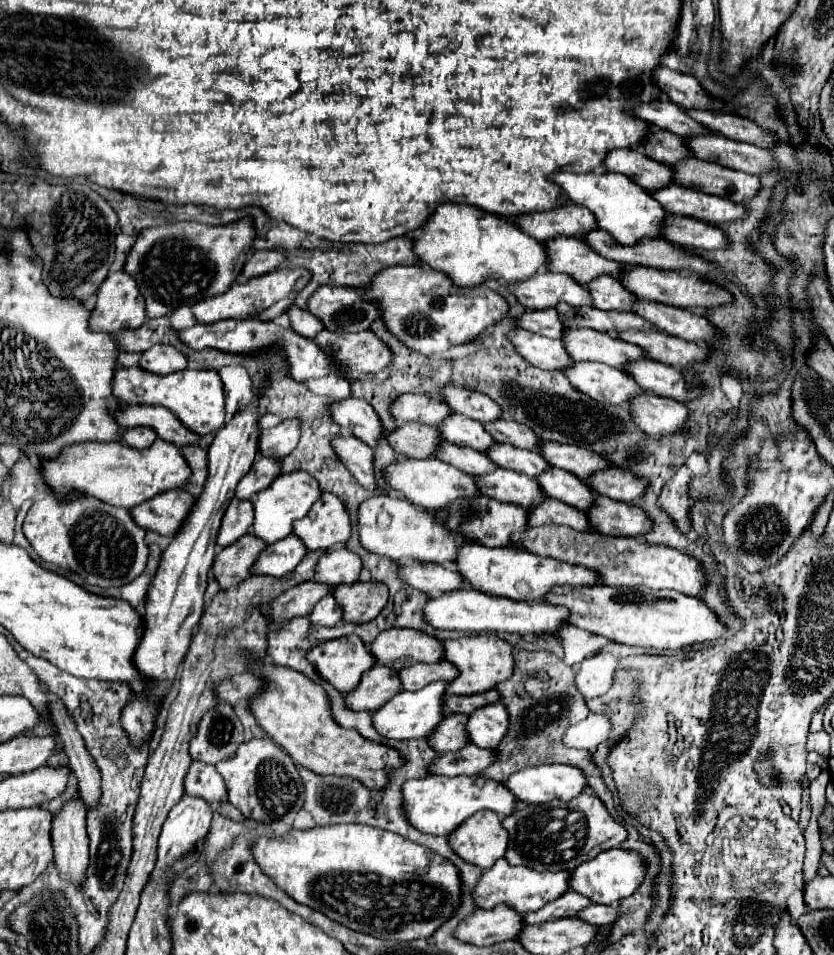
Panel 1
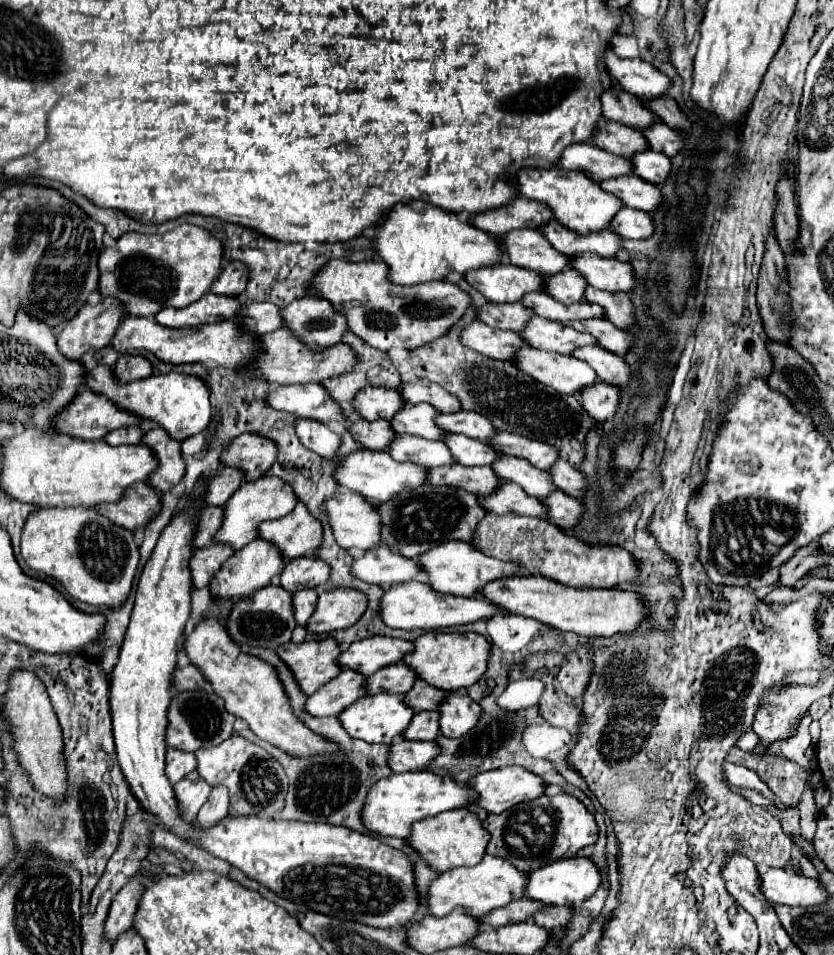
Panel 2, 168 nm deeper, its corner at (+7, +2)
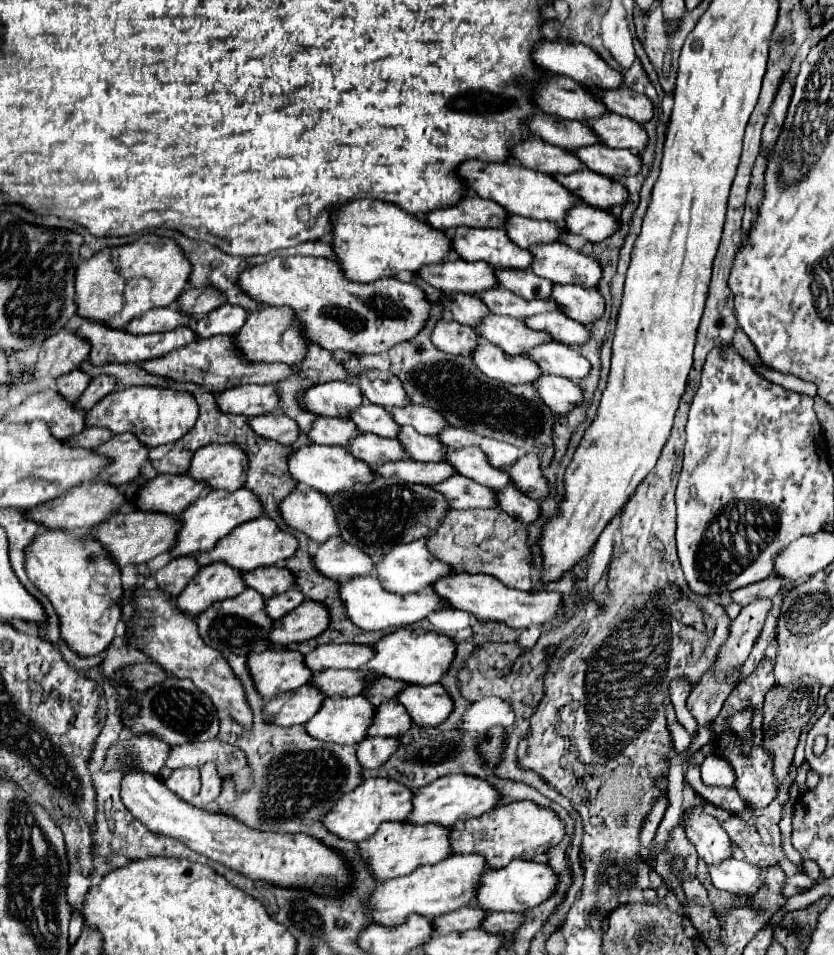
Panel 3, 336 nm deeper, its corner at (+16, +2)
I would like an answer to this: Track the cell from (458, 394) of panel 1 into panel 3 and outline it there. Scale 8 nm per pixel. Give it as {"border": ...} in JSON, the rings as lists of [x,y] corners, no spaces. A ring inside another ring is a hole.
{"border":[[[386,371],[362,373],[358,375],[358,385],[368,401],[382,407],[408,407],[408,403],[412,403],[400,379],[396,379],[396,375],[392,373]]]}

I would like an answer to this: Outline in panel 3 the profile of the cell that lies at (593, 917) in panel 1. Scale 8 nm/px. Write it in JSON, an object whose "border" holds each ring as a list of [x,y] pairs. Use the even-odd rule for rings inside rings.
{"border":[[[490,913],[486,915],[482,927],[490,933],[514,933],[524,923],[524,915],[516,913]]]}

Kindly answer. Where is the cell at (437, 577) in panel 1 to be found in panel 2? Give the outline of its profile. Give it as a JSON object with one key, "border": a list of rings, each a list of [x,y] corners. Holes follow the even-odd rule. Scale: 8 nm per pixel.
{"border":[[[385,545],[367,549],[363,557],[353,559],[351,565],[353,577],[379,585],[381,589],[385,589],[389,583],[403,583],[405,579],[415,579],[415,575],[419,573],[421,571],[417,571],[417,563],[413,563],[413,559],[405,559],[403,555],[389,551]]]}

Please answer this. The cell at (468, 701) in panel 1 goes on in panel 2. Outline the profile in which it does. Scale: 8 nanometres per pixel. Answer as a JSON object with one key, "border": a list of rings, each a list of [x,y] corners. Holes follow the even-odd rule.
{"border":[[[417,679],[413,687],[403,695],[403,703],[413,711],[437,709],[437,703],[441,703],[441,699],[445,699],[445,693],[437,691],[437,687],[429,687],[429,683],[423,683],[421,679]]]}

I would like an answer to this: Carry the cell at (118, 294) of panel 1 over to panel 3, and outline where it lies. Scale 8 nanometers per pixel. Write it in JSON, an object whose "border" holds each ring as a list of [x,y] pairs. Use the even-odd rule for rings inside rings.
{"border":[[[62,329],[42,343],[38,361],[34,365],[34,377],[60,377],[66,375],[88,359],[88,343],[76,335],[76,331]]]}

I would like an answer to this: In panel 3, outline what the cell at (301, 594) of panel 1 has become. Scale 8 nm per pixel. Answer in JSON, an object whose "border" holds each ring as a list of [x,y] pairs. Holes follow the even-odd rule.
{"border":[[[246,589],[244,593],[224,599],[220,603],[214,603],[212,607],[208,607],[206,611],[202,611],[202,615],[196,619],[198,627],[200,627],[200,635],[202,639],[222,651],[222,655],[228,655],[228,651],[264,651],[268,649],[272,643],[268,639],[270,631],[272,631],[272,619],[268,617],[268,613],[264,611],[266,607],[266,599],[258,595],[258,591]]]}

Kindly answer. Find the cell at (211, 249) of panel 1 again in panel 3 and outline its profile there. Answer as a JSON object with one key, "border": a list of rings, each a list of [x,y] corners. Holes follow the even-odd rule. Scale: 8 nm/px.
{"border":[[[144,235],[128,245],[102,249],[76,269],[76,305],[78,315],[104,321],[112,329],[124,329],[136,315],[152,307],[168,307],[178,301],[188,285],[188,259],[170,237]]]}

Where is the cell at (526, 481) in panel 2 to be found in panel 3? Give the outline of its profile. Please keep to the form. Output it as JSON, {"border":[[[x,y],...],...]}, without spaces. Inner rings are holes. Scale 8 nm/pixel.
{"border":[[[478,447],[450,449],[446,455],[446,463],[450,463],[460,475],[466,475],[468,479],[488,485],[492,489],[512,485],[510,475],[498,467],[492,467],[488,463],[488,457],[484,457],[484,453]]]}

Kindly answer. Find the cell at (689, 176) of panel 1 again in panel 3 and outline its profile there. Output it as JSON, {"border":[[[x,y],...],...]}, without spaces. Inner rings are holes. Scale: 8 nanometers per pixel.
{"border":[[[590,145],[576,149],[574,155],[580,155],[584,165],[596,173],[602,173],[606,177],[614,175],[638,175],[642,171],[642,159],[640,155],[628,151],[628,149],[612,149],[604,145]]]}

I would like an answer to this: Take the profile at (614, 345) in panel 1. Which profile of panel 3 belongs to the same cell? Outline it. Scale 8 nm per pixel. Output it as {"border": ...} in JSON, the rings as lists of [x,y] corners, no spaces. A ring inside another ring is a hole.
{"border":[[[488,315],[476,327],[476,331],[480,333],[480,337],[498,345],[508,355],[524,355],[532,347],[552,341],[552,337],[546,335],[546,331],[530,329],[524,321],[502,315]]]}

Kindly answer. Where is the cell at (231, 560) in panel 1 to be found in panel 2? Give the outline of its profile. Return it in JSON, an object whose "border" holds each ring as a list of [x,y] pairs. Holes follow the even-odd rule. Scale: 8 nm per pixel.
{"border":[[[213,543],[209,547],[197,549],[193,553],[193,559],[189,561],[193,587],[197,587],[197,589],[207,587],[209,579],[221,569],[221,565],[229,559],[231,553],[233,553],[233,549],[231,547],[225,547],[221,543]]]}

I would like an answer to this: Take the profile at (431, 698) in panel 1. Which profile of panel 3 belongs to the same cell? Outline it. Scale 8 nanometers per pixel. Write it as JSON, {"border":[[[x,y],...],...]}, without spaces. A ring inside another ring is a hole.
{"border":[[[364,695],[326,699],[320,711],[306,723],[306,731],[322,741],[338,745],[356,745],[368,737],[376,709]]]}

